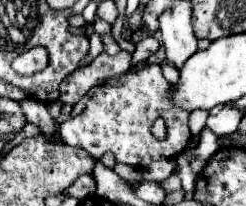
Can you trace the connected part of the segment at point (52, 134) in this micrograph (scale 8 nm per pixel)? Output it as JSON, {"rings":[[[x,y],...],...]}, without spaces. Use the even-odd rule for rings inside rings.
{"rings":[[[23,99],[23,101],[19,101],[19,105],[21,105],[21,111],[23,111],[23,115],[25,115],[25,121],[37,125],[37,127],[41,129],[41,135],[43,135],[45,139],[55,141],[55,137],[57,137],[57,127],[59,127],[59,125],[57,125],[55,119],[49,115],[47,105],[45,105],[45,103],[39,103],[39,101],[35,101],[35,99]]]}

